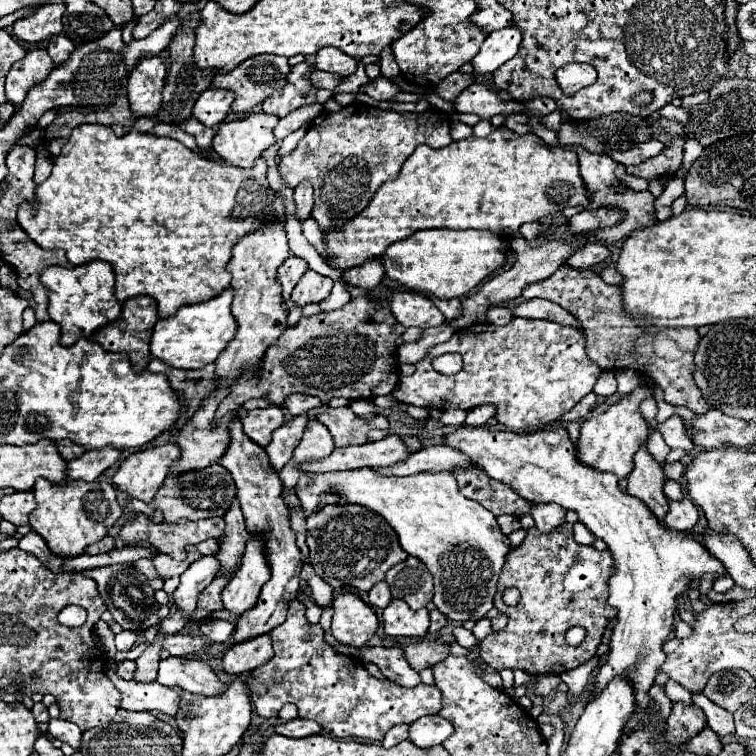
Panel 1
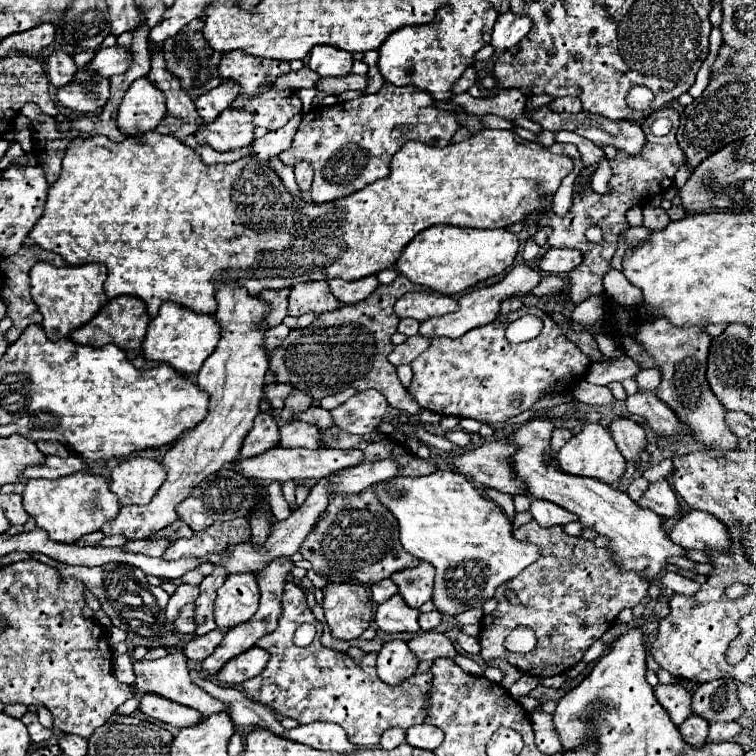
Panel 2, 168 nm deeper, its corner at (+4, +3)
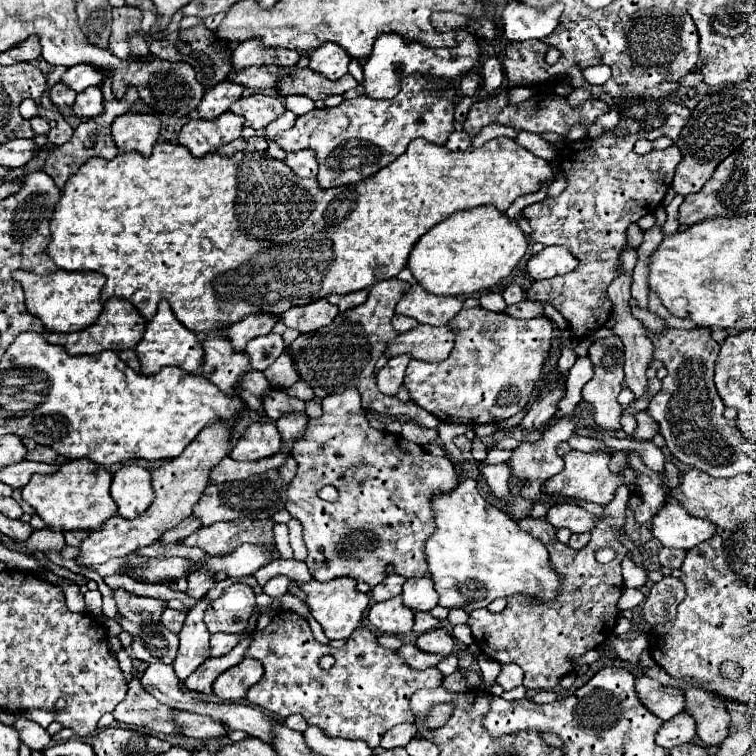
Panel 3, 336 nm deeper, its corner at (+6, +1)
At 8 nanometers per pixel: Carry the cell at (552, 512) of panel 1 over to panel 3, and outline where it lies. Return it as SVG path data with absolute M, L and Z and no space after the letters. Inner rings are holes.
M563 503L552 506L547 512L547 520L555 528L569 528L571 532L593 532L597 526L597 516L574 503Z

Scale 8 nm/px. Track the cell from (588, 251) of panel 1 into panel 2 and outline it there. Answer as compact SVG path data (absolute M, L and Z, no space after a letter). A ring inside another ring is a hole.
M549 248L547 254L541 258L539 268L547 274L567 274L575 270L583 260L583 254L579 250L571 248Z

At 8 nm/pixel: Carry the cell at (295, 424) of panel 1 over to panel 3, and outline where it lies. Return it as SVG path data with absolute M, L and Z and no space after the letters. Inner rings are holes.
M299 380L297 384L293 384L289 390L287 390L289 396L295 396L295 398L301 398L301 400L313 400L313 388L309 384L305 384L303 380Z

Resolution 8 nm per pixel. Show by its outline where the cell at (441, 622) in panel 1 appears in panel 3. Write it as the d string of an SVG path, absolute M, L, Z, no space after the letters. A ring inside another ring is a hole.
M415 612L415 626L413 626L413 630L415 630L417 634L429 632L429 630L433 630L437 624L439 624L439 620L433 618L429 612Z

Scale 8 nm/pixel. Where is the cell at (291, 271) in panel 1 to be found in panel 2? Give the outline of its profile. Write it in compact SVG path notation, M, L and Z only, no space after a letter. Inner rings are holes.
M289 288L283 290L263 290L261 298L271 302L271 314L267 314L263 326L277 326L283 322L287 316L287 298L289 298Z

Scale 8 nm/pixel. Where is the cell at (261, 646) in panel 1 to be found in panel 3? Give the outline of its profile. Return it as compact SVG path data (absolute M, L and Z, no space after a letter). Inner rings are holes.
M243 658L237 666L229 668L215 680L213 692L221 700L241 700L247 696L247 690L261 680L261 676L263 666L259 664L259 660Z

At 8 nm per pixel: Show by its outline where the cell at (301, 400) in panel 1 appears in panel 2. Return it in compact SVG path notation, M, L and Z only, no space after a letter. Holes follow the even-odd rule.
M273 382L273 384L269 384L265 388L265 398L271 402L273 408L283 408L283 402L285 402L287 394L291 394L291 390L293 388L289 384L277 384L277 382Z

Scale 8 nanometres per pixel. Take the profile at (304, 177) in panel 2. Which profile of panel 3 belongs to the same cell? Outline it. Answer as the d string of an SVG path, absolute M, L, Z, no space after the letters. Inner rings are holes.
M299 150L299 152L289 152L285 156L285 164L301 178L307 176L317 176L317 158L313 150Z

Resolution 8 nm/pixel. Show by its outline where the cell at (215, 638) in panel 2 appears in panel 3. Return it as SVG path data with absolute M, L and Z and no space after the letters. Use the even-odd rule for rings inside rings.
M213 634L211 636L211 656L225 656L239 642L239 634Z

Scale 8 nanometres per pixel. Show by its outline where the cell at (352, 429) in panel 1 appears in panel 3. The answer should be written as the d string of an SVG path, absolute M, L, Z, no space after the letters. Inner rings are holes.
M269 390L269 396L265 396L265 414L269 418L281 418L287 412L305 412L305 402L291 398L285 390Z

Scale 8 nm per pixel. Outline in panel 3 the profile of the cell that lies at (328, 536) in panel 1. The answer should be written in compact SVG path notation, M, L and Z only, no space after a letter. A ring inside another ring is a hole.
M345 390L343 394L337 394L337 396L327 396L323 402L323 416L315 418L315 420L309 420L301 440L297 440L297 444L293 444L293 450L291 450L291 456L297 460L299 468L297 468L297 474L293 478L293 482L289 484L287 489L287 504L285 508L291 514L293 518L297 518L303 526L303 540L307 544L307 550L309 550L309 556L307 556L307 568L311 572L311 576L319 582L329 582L333 578L339 578L339 576L351 576L359 582L367 582L369 586L377 586L381 580L385 580L385 576L389 574L399 574L399 576L405 576L405 578L421 578L421 576L427 576L427 560L425 560L425 540L429 538L429 534L433 534L433 508L431 508L431 500L433 496L437 496L437 492L451 492L451 488L457 488L459 484L459 478L457 478L457 470L453 466L453 462L449 458L437 458L437 456L431 456L429 452L425 452L425 448L421 448L419 444L411 442L411 440L405 440L403 436L399 434L389 434L389 432L379 432L375 428L371 428L367 424L367 418L363 414L363 408L361 408L361 396L357 390ZM325 484L333 484L339 492L339 498L335 502L325 502L318 497L317 492L325 486Z

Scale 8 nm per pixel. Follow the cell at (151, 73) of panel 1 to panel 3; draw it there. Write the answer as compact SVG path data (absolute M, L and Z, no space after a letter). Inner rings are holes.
M123 114L111 126L111 136L119 152L139 152L149 156L157 144L161 122L149 114Z

